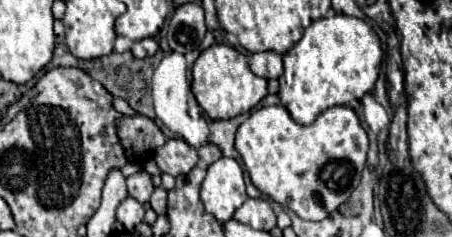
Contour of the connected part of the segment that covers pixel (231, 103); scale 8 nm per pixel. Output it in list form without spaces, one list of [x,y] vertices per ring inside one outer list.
[[[214,44],[198,56],[192,68],[192,92],[200,108],[212,120],[230,120],[238,114],[250,112],[268,94],[266,80],[250,70],[246,56],[226,44]]]

